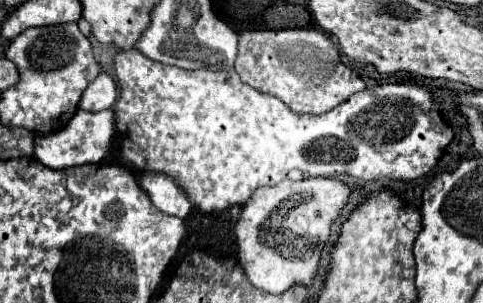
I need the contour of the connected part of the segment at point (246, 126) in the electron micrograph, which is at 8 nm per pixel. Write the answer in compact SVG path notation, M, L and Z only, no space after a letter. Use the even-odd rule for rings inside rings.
M129 49L115 57L115 75L121 87L119 101L113 105L121 159L141 171L171 175L201 211L223 211L233 205L243 205L255 187L275 185L283 181L291 169L301 169L307 177L351 175L363 181L391 179L409 183L427 175L437 165L455 135L439 113L441 101L415 79L411 83L367 87L323 117L311 117L295 115L281 99L243 83L235 69L183 71L179 67L151 63L151 59L143 59L139 51Z

